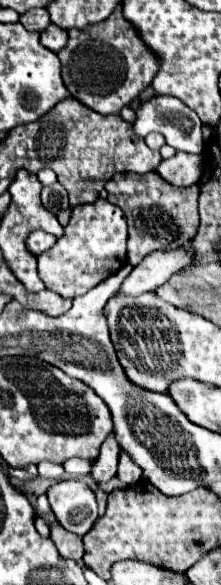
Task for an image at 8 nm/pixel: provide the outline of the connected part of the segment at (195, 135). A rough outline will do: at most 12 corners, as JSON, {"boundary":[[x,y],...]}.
{"boundary":[[153,97],[133,133],[165,135],[173,149],[201,153],[197,113],[175,97]]}

